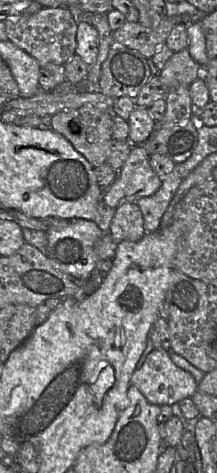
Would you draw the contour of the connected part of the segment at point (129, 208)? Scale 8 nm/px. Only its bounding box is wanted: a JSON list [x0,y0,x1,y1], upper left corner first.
[109,203,146,243]

